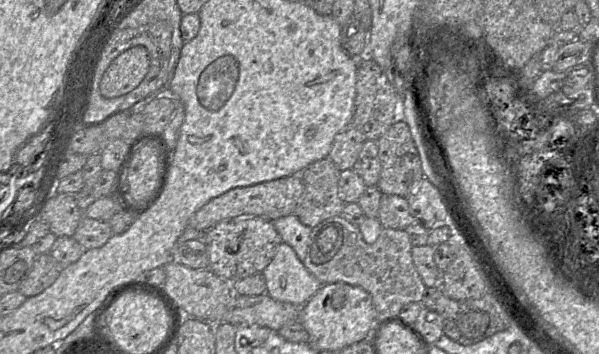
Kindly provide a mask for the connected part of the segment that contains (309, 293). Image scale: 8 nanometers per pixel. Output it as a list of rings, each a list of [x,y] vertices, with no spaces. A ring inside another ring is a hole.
[[[281,243],[269,265],[262,271],[266,282],[266,293],[274,300],[303,306],[323,284],[304,266],[295,251],[286,243]]]

